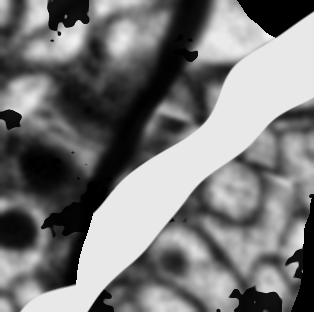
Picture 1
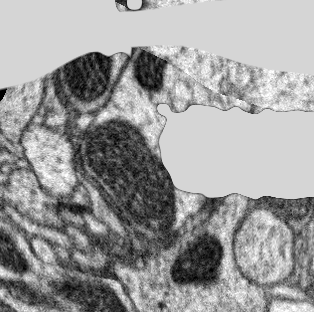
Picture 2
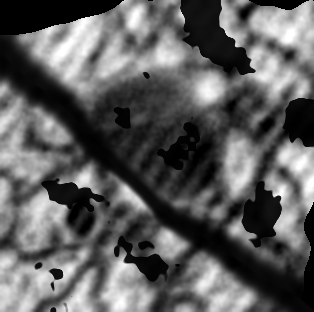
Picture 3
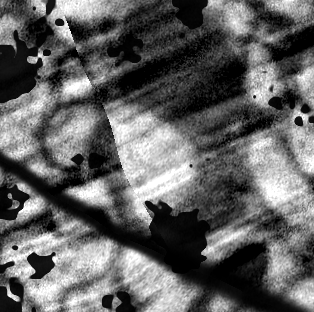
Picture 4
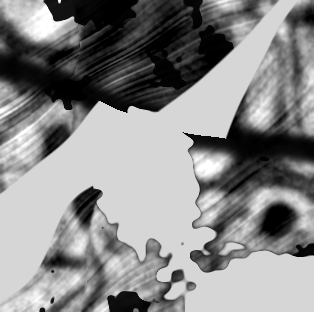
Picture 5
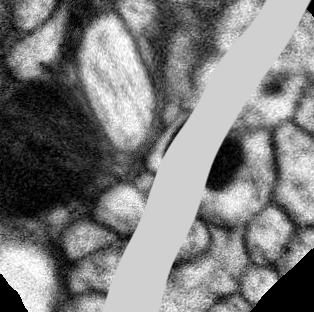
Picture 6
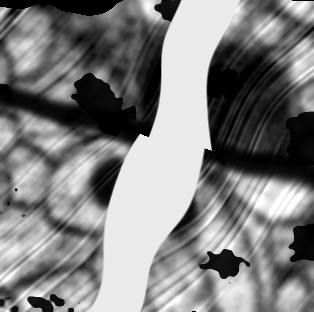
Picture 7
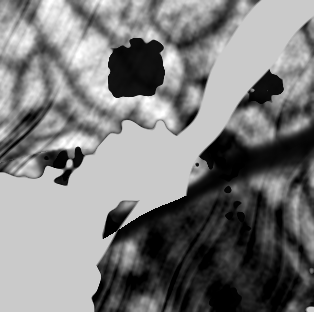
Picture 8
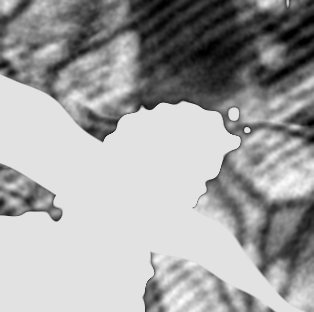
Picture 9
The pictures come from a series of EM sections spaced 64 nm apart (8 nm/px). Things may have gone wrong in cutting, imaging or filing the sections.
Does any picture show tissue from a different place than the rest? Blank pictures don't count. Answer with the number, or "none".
2

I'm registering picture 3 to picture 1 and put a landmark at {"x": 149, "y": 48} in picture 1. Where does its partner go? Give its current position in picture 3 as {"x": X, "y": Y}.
{"x": 175, "y": 93}

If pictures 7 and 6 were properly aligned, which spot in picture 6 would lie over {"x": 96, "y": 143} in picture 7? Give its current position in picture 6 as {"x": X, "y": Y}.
{"x": 206, "y": 215}

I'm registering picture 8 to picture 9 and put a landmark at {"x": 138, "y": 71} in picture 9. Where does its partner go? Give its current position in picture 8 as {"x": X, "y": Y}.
{"x": 248, "y": 187}

